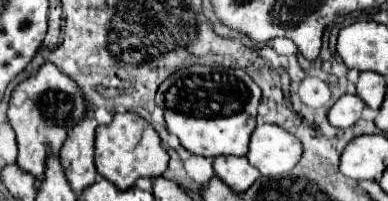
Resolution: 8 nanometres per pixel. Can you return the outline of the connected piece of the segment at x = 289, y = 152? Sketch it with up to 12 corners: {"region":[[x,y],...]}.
{"region":[[260,124],[246,158],[262,176],[288,174],[302,144],[276,124]]}

